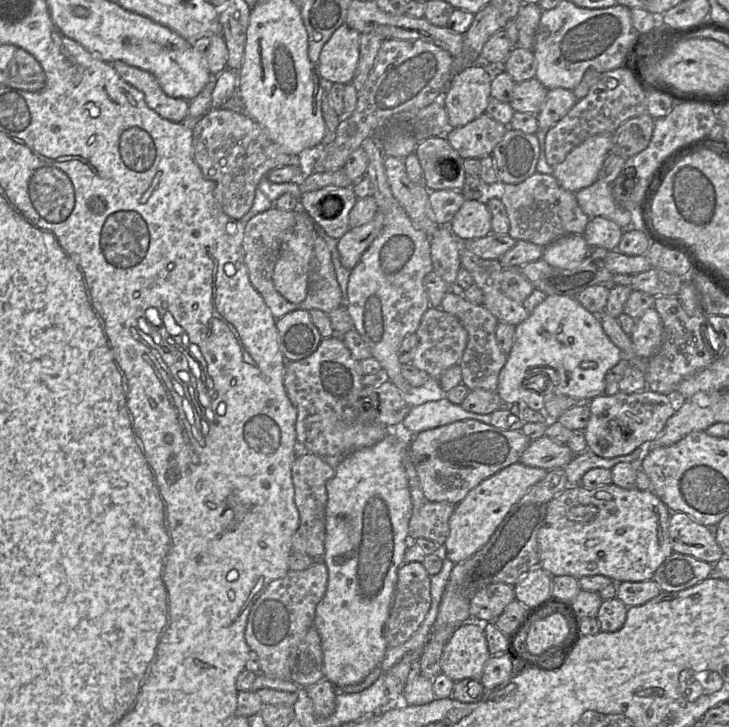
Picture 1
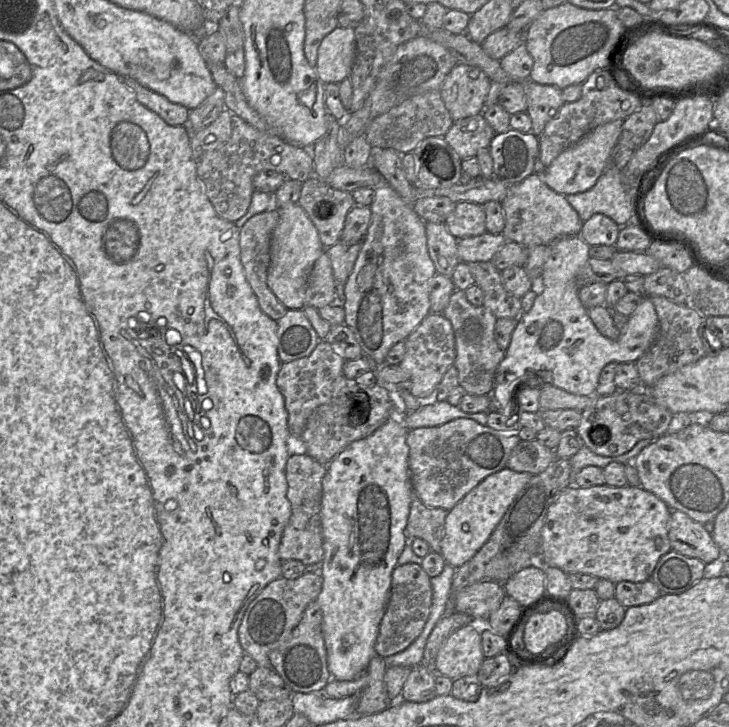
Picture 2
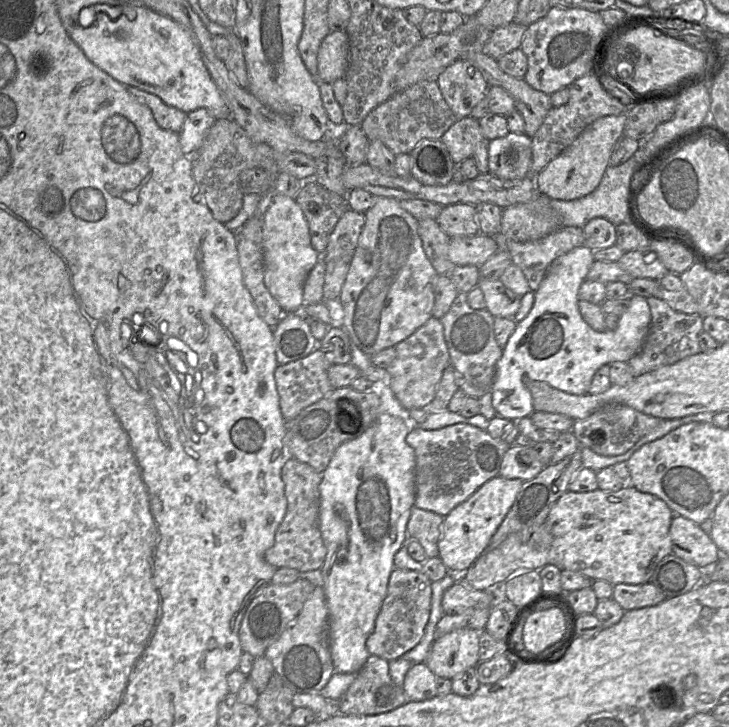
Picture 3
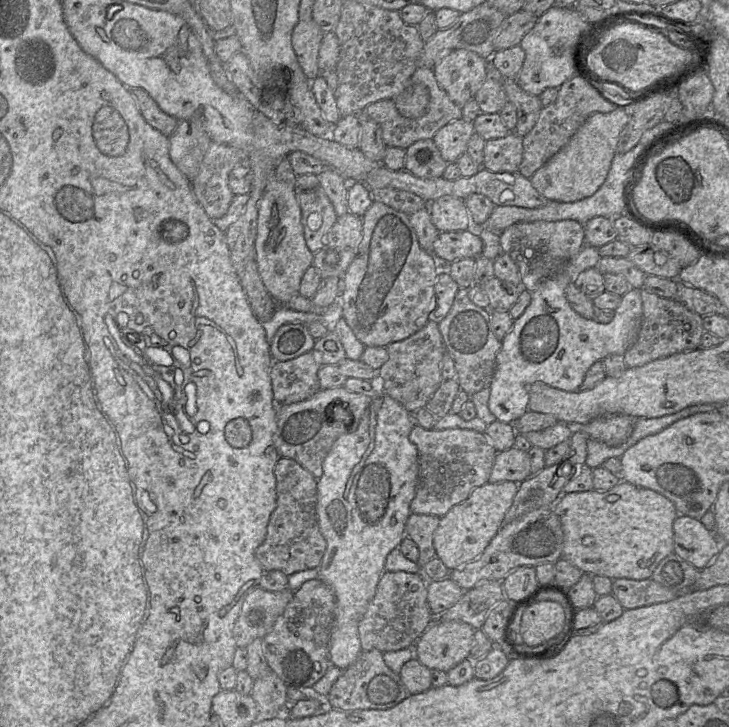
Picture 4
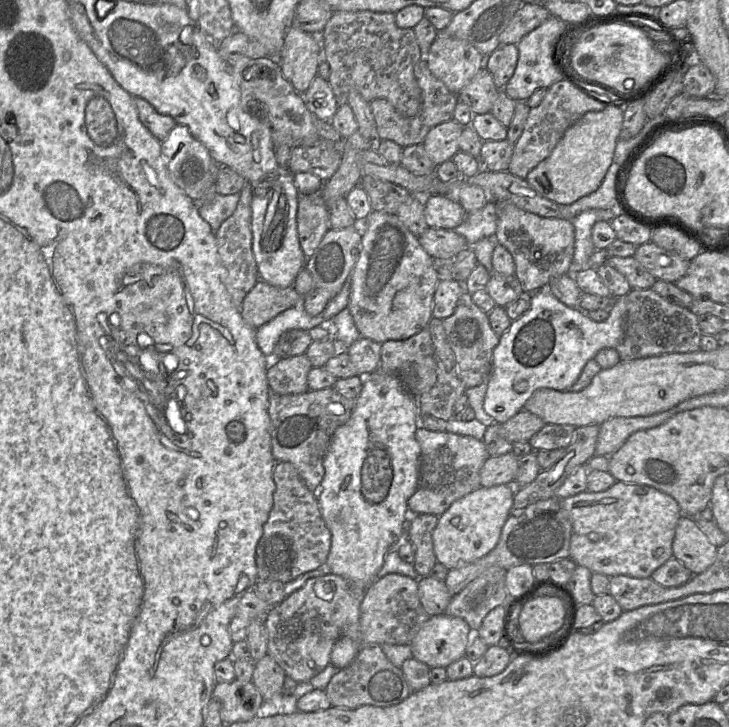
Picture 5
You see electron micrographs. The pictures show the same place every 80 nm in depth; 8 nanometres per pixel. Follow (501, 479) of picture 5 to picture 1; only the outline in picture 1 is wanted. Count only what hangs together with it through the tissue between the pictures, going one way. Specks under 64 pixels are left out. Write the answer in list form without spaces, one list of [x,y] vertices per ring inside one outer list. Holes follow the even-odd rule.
[[[544,435],[529,443],[519,462],[525,466],[549,471],[564,468],[574,456],[566,444],[556,443]]]

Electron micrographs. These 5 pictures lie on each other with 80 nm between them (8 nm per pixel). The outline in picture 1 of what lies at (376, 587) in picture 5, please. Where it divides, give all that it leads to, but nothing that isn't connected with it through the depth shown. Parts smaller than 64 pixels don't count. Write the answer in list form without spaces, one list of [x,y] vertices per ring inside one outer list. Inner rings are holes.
[[[405,562],[397,571],[394,600],[385,625],[384,637],[389,648],[404,644],[418,630],[431,606],[431,581],[423,563]]]

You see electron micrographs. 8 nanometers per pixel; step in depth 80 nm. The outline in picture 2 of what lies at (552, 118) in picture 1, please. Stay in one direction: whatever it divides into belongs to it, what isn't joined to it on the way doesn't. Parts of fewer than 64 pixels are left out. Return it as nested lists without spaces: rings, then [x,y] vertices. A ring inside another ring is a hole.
[[[529,78],[528,80],[514,82],[522,82],[527,98],[526,112],[532,121],[530,133],[539,136],[548,121],[565,103],[562,98],[562,89],[555,85],[538,84]]]

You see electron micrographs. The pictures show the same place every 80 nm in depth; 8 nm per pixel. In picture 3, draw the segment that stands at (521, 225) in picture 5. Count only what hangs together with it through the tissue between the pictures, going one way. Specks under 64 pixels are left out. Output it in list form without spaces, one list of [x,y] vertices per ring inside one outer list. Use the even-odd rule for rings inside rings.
[[[565,226],[539,240],[515,242],[504,239],[504,249],[512,263],[525,275],[535,292],[552,262],[576,247],[585,245],[582,228]]]

